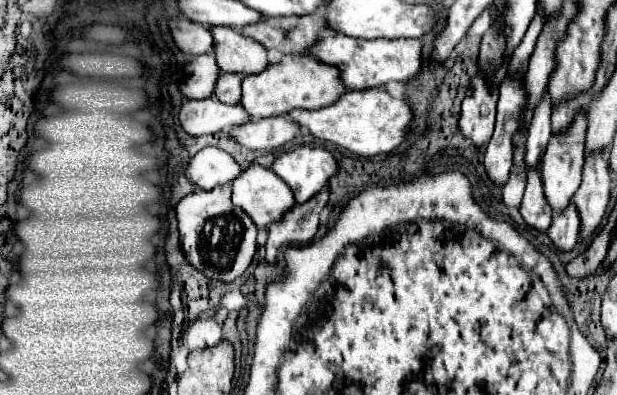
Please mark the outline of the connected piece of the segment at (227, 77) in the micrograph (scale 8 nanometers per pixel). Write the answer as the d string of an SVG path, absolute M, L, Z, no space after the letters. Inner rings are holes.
M220 73L214 85L214 93L210 95L216 101L222 103L236 103L236 97L240 97L240 77L236 73Z

